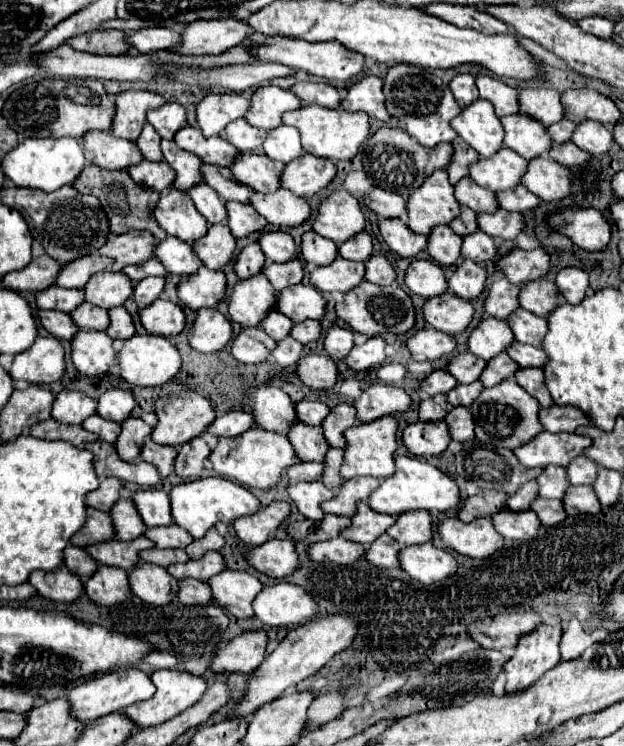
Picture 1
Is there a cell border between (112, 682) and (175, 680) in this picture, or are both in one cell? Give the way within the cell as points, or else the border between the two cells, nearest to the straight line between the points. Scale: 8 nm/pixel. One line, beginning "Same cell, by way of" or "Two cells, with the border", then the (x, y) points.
Two cells, with the border (120, 712), (121, 709), (130, 707), (135, 703), (148, 701), (155, 694), (156, 687), (155, 684), (151, 681), (150, 674)

